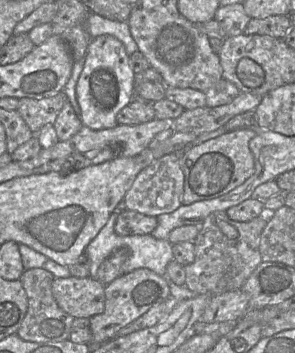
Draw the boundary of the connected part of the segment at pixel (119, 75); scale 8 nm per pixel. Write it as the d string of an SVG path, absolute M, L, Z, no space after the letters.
M111 35L92 39L84 57L83 70L76 84L76 98L82 124L92 130L116 127L118 112L134 98L134 77L129 55L122 42Z

